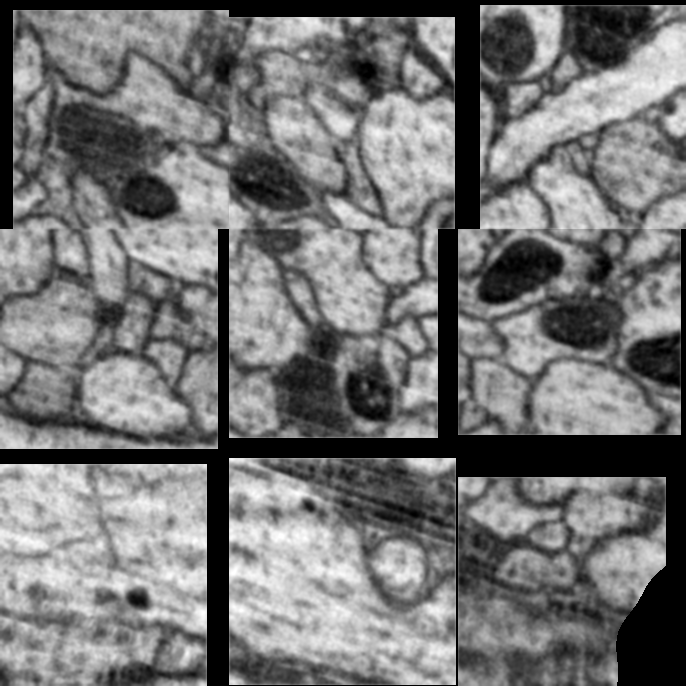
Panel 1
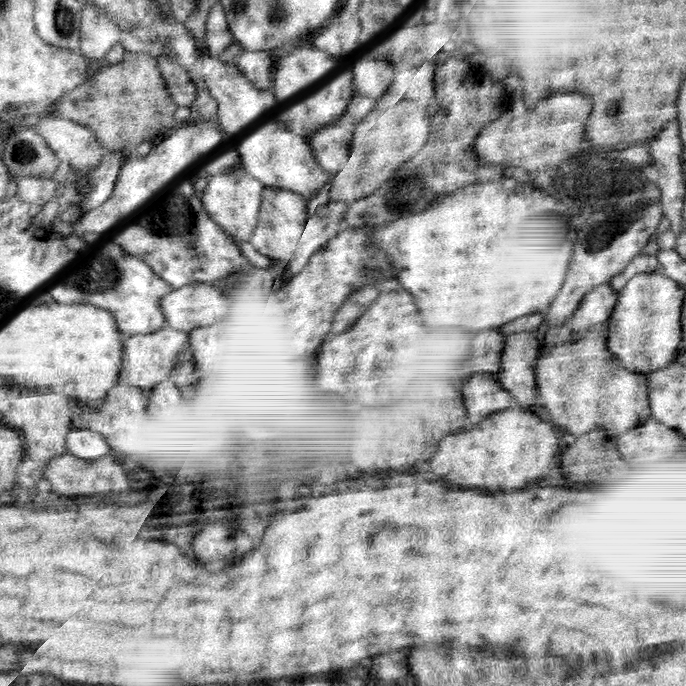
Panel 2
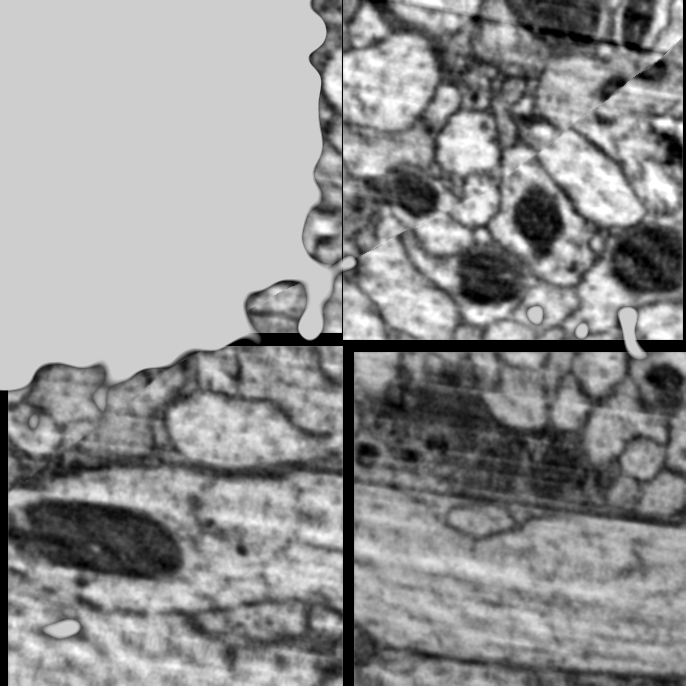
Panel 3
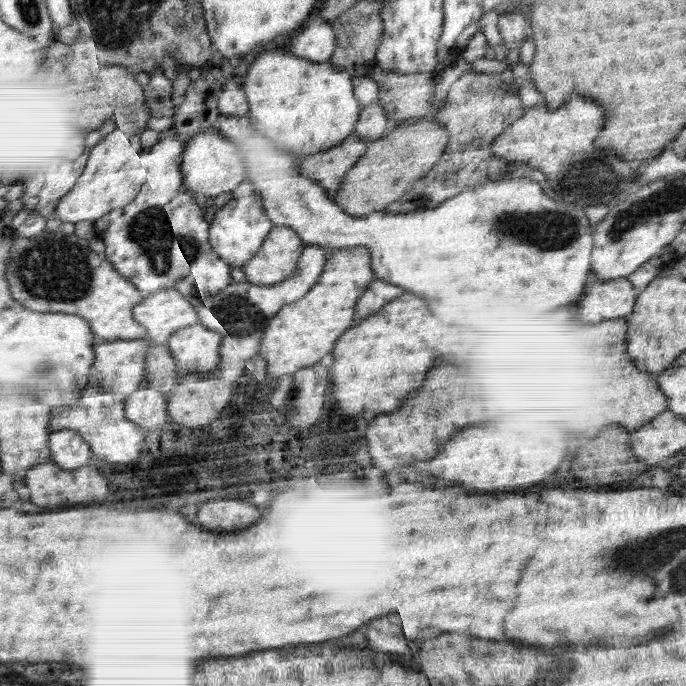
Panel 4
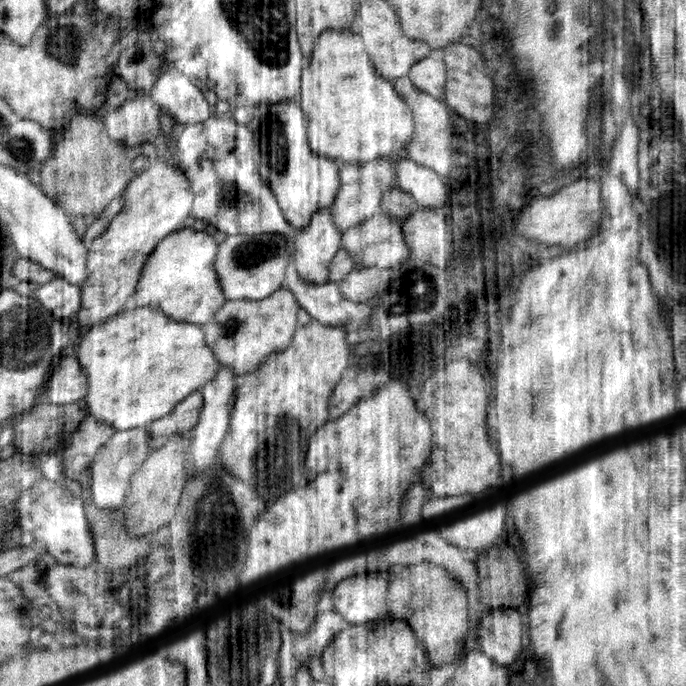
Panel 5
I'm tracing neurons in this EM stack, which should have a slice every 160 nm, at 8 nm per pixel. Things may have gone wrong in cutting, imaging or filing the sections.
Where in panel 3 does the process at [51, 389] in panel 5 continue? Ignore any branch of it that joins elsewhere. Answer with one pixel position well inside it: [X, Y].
[368, 29]

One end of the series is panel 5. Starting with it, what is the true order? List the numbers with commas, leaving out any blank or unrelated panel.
5, 1, 2, 4, 3

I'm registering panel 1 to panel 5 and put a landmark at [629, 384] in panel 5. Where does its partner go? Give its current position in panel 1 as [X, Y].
[201, 599]

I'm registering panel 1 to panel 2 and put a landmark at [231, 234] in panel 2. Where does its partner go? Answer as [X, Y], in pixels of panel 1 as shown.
[464, 259]

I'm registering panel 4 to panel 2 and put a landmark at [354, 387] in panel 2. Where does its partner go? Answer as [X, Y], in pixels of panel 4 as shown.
[379, 392]

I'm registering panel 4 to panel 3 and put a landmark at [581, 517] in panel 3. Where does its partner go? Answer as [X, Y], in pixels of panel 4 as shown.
[124, 506]

